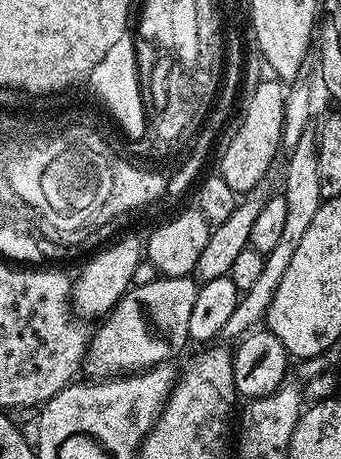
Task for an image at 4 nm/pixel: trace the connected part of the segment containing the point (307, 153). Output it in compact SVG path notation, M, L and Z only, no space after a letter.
M307 129L296 141L294 147L289 148L290 160L286 163L286 189L284 196L287 199L287 216L281 236L271 252L264 257L264 269L252 285L252 289L241 292L236 309L232 309L232 317L228 317L228 325L224 325L222 335L225 338L237 340L255 330L265 320L266 310L276 293L276 285L280 277L284 277L284 269L288 269L288 261L292 261L292 253L296 253L300 240L303 239L308 225L312 225L312 217L316 217L316 209L324 202L320 193L320 169L318 165L318 141L313 130Z

